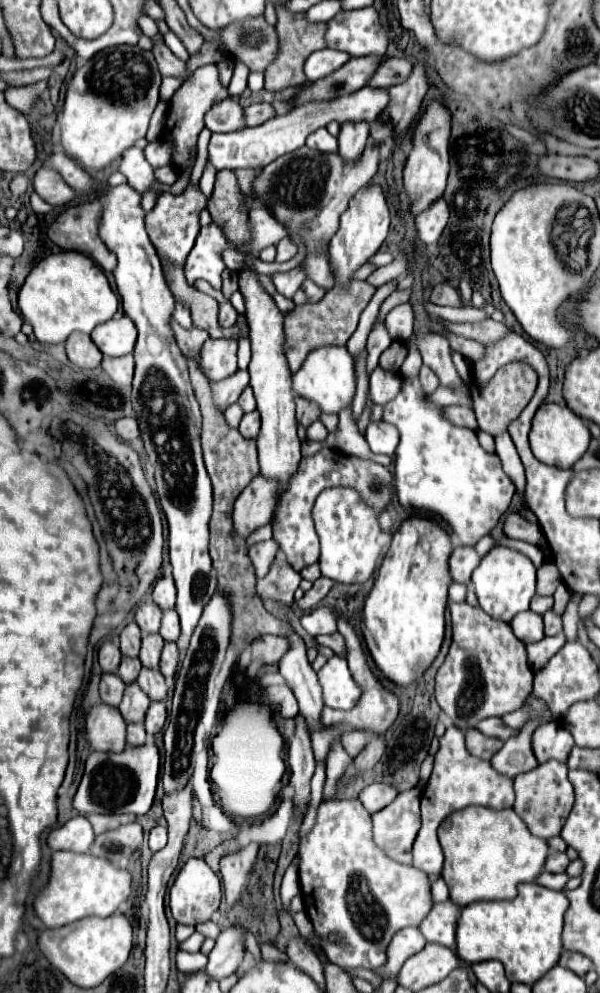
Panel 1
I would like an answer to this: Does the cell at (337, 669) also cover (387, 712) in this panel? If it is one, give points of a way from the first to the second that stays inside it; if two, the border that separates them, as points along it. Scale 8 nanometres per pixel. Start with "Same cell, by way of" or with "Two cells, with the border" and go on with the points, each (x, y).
Two cells, with the border (324, 706), (347, 711), (354, 708), (354, 705), (357, 705), (357, 702), (360, 700), (362, 690), (352, 677), (346, 657)

